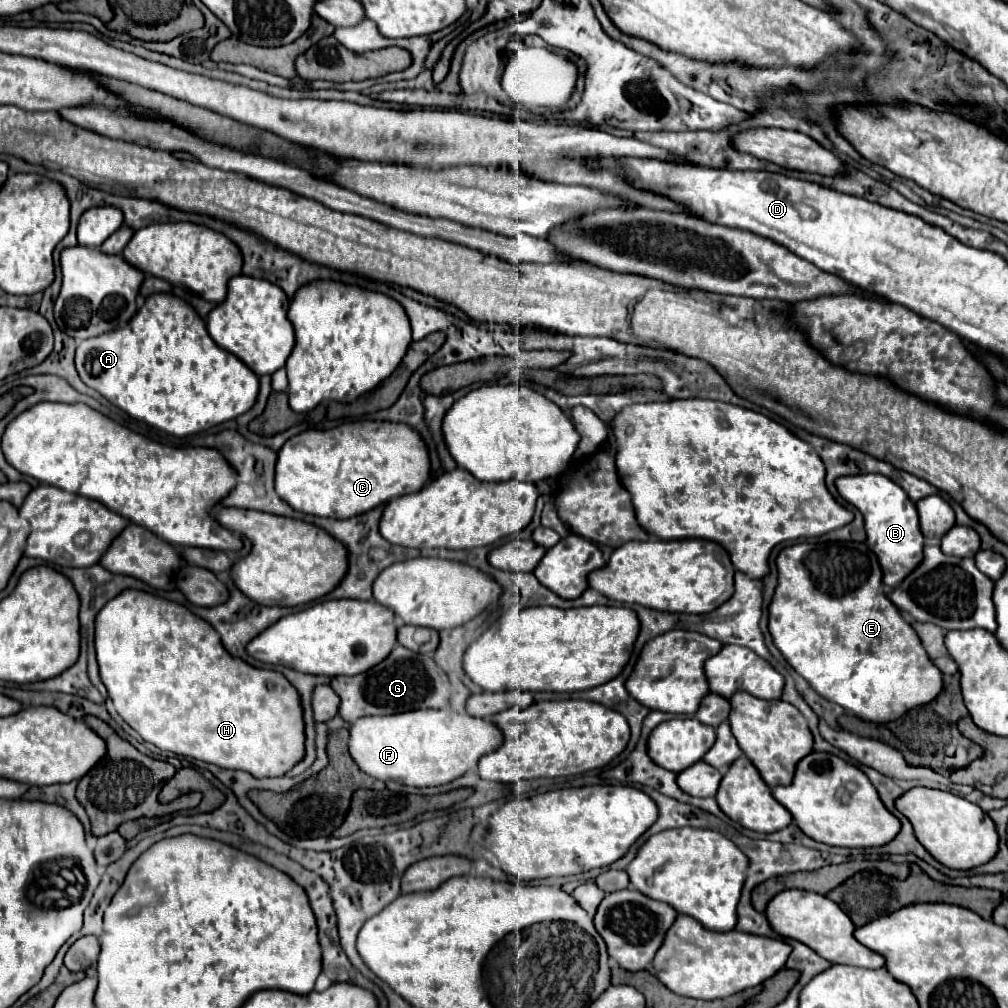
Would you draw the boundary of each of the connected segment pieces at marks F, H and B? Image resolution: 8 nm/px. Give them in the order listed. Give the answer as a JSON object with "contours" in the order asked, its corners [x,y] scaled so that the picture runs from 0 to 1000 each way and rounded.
{"contours":[[[[446,702],[361,710],[347,718],[345,730],[345,746],[361,768],[379,776],[391,774],[415,782],[437,780],[456,772],[464,764],[470,764],[474,754],[496,738],[498,726],[494,726],[486,714]]],[[[139,585],[119,587],[95,609],[93,643],[99,673],[115,706],[155,742],[220,762],[242,764],[252,772],[280,770],[300,754],[302,716],[298,690],[292,681],[278,667],[250,663],[248,659],[230,653],[220,643],[216,627],[187,603]]],[[[873,470],[835,472],[829,476],[829,486],[857,512],[859,540],[871,552],[875,563],[875,577],[883,583],[889,583],[897,575],[897,571],[909,563],[911,556],[915,556],[917,532],[911,522],[911,508],[907,498],[891,480]]]]}

